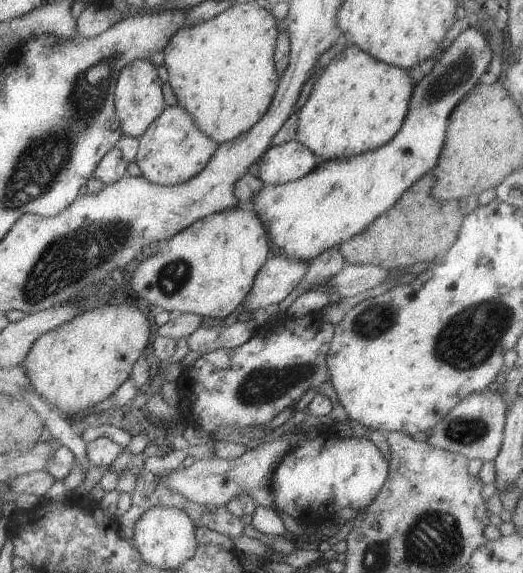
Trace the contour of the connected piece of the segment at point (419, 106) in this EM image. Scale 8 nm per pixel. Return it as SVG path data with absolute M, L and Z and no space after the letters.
M467 27L447 49L441 51L435 58L434 67L418 83L413 84L408 113L402 121L402 127L390 141L354 157L322 160L300 179L278 185L264 184L262 186L262 189L252 197L251 202L252 210L265 227L270 254L264 265L258 269L258 273L254 275L250 291L246 293L242 301L246 309L251 312L281 302L304 277L308 271L309 260L314 259L329 247L338 246L342 241L362 233L362 230L374 221L378 214L384 213L394 205L407 187L426 172L432 171L442 151L450 113L462 96L477 84L480 75L487 71L491 57L492 54L483 33L474 27Z

